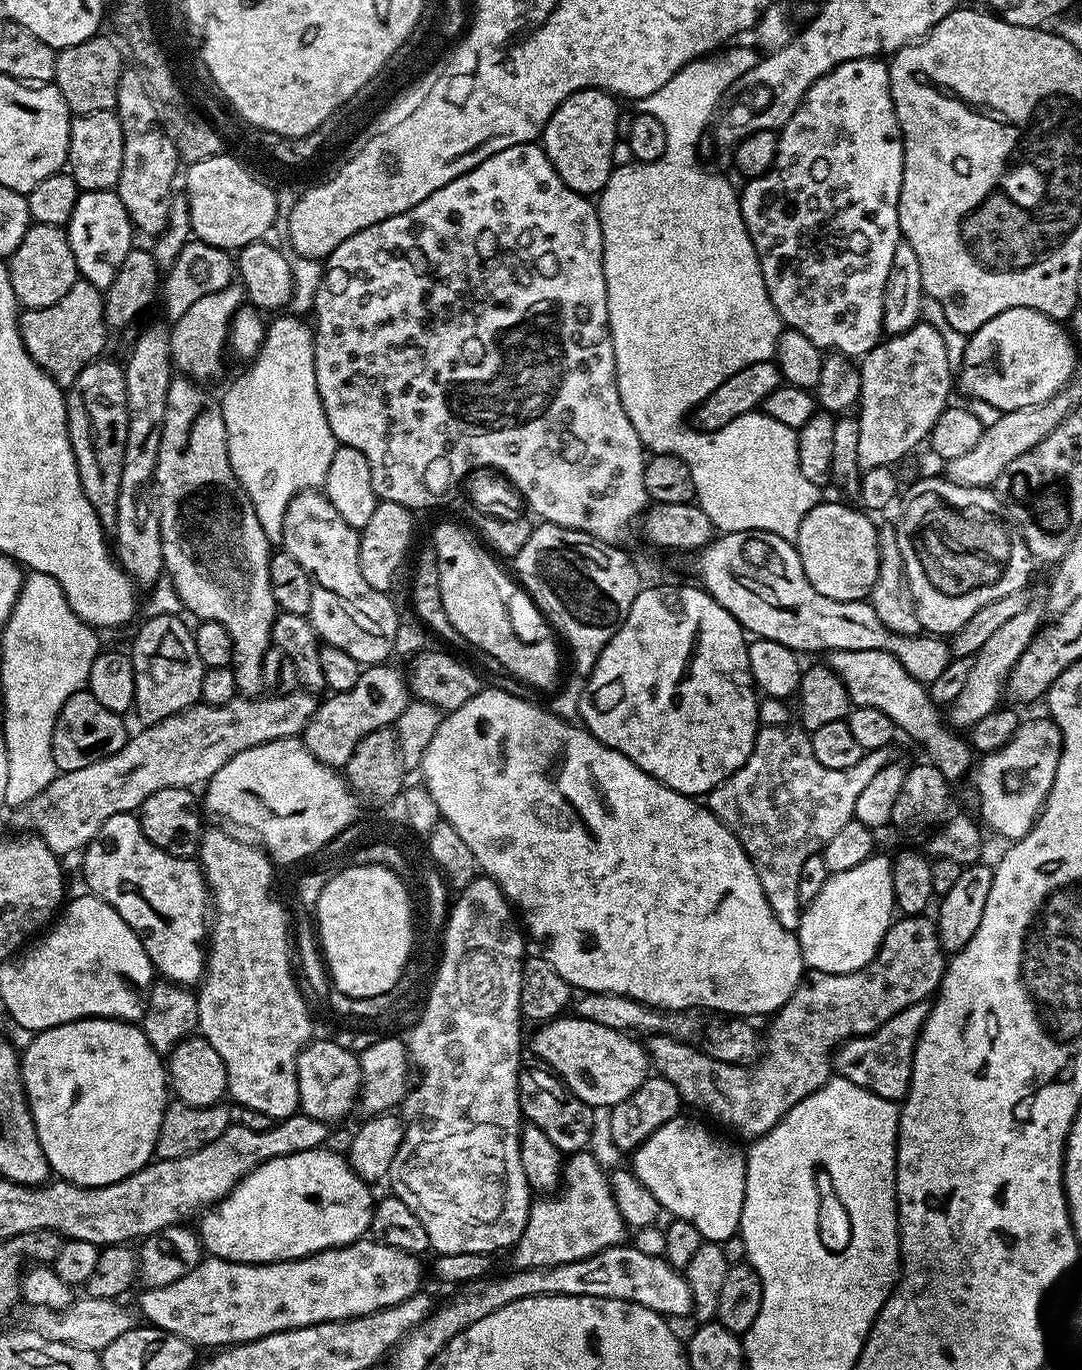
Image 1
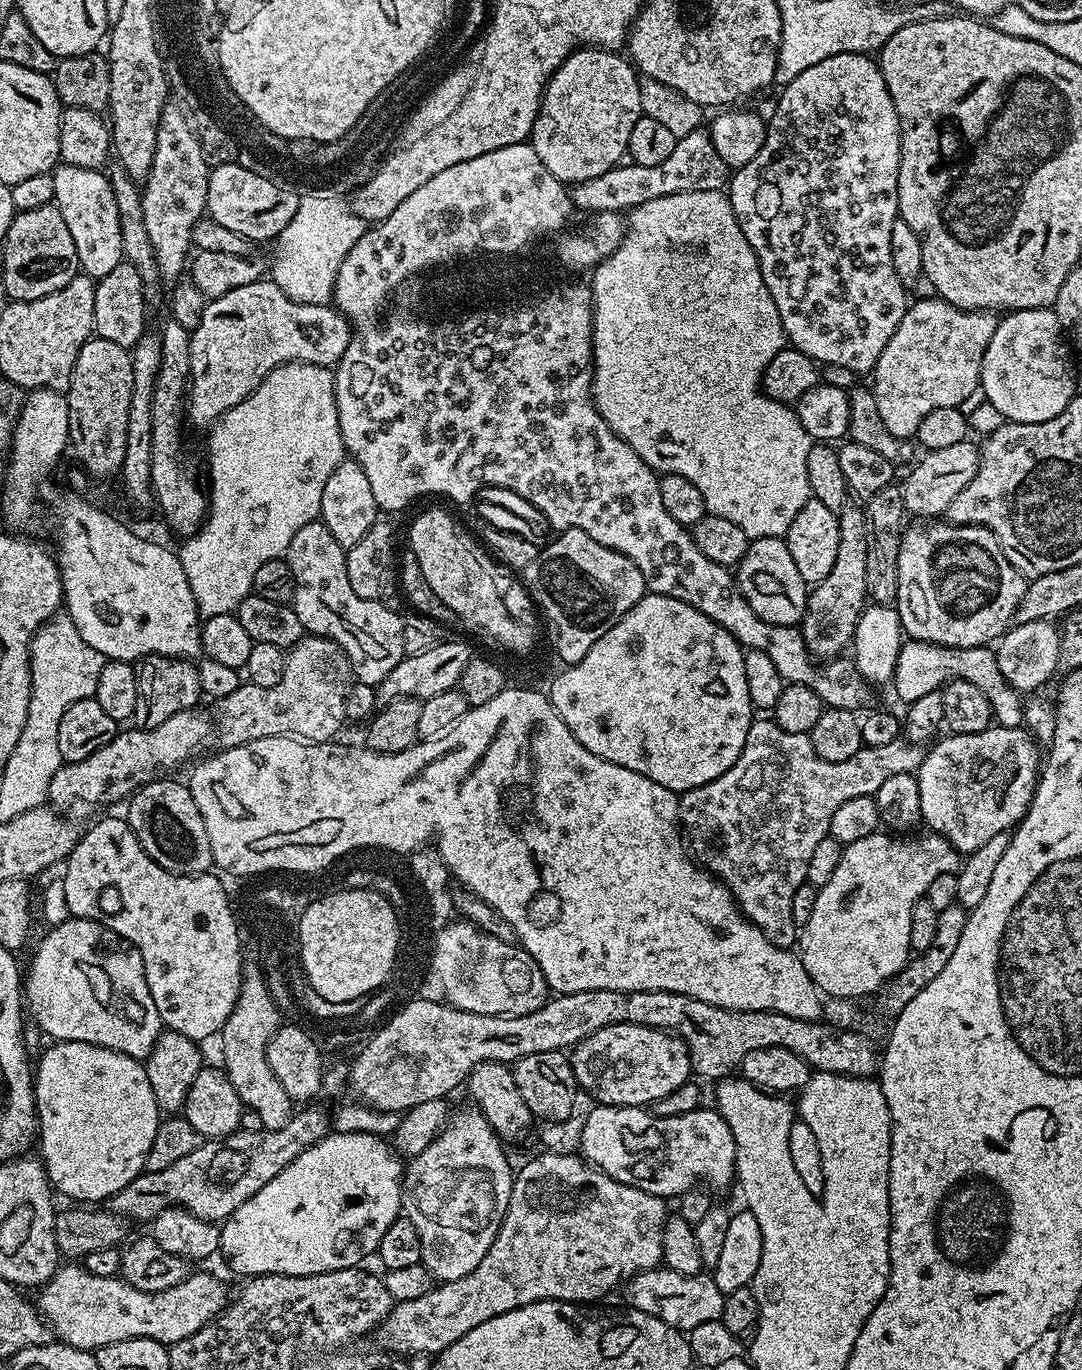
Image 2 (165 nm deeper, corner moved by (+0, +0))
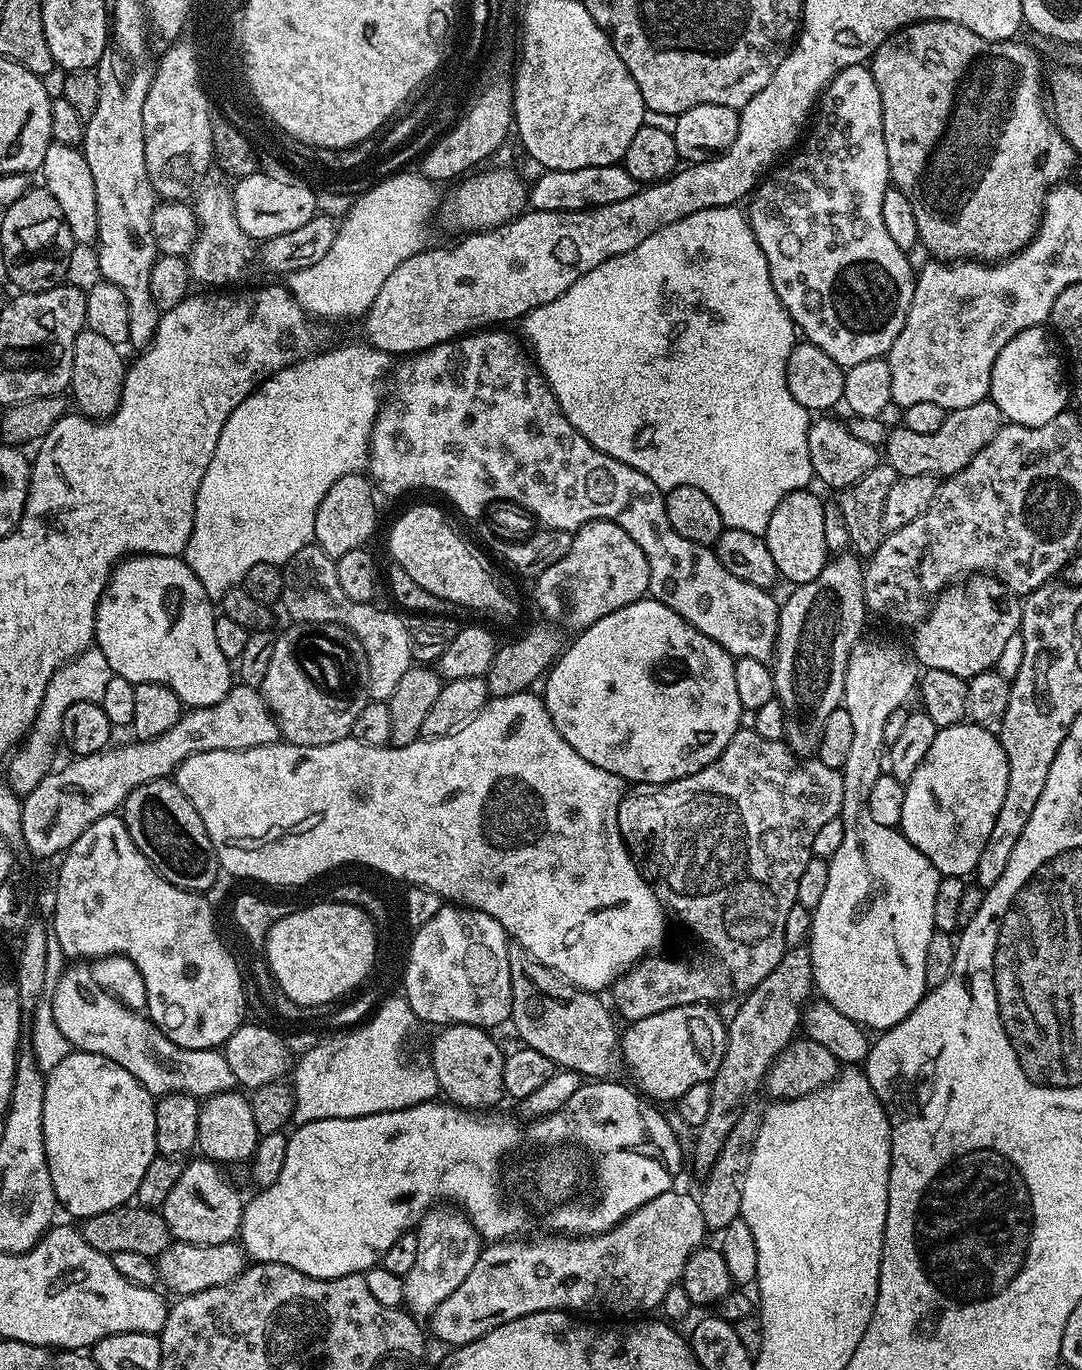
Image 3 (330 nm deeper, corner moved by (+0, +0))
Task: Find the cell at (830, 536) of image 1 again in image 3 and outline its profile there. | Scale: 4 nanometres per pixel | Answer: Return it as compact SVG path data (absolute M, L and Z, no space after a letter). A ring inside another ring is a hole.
M801 490L786 494L786 498L774 506L774 514L770 514L770 526L766 526L764 541L774 558L777 573L783 579L785 576L792 586L814 582L830 559L826 546L824 505L825 501L819 500L812 490Z

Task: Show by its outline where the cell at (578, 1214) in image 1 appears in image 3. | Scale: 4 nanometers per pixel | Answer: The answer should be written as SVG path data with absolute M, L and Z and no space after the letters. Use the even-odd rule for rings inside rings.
M673 1190L647 1200L638 1206L638 1210L627 1213L621 1224L614 1224L605 1232L597 1231L595 1235L544 1234L541 1240L509 1238L481 1247L478 1262L474 1262L474 1270L466 1274L466 1282L462 1282L462 1286L458 1286L450 1298L446 1298L433 1310L430 1317L431 1335L449 1346L459 1346L474 1342L490 1330L523 1316L565 1310L580 1314L587 1304L620 1316L616 1318L651 1313L648 1311L658 1307L667 1298L668 1291L677 1287L687 1259L705 1243L706 1229L699 1199L693 1193L691 1196L688 1192Z

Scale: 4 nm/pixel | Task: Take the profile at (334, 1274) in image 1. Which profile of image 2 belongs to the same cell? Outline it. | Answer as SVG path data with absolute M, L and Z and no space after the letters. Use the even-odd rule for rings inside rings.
M76 1262L61 1266L47 1284L40 1285L38 1295L38 1311L53 1333L71 1348L85 1350L134 1338L150 1338L171 1346L202 1330L230 1303L227 1286L208 1272L193 1271L178 1286L170 1286L170 1290L143 1292L134 1290L122 1278L98 1278Z

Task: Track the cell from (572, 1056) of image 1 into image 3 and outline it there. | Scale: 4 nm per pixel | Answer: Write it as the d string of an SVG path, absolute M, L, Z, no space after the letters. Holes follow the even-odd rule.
M711 1003L687 1004L650 1014L650 1018L633 1020L620 1036L623 1067L632 1075L631 1083L651 1101L675 1102L690 1086L711 1081L718 1070L726 1042L725 1017L715 1012Z

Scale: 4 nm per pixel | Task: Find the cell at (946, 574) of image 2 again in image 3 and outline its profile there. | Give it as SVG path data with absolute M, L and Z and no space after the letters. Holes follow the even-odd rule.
M976 574L963 582L953 583L936 597L929 607L928 617L921 620L915 629L917 632L914 655L917 665L921 669L946 670L949 674L958 674L965 678L993 671L997 667L996 663L999 662L1000 655L1007 650L1008 643L1011 640L1013 643L1014 637L1020 631L1021 603L1021 597L1009 590L995 576Z

